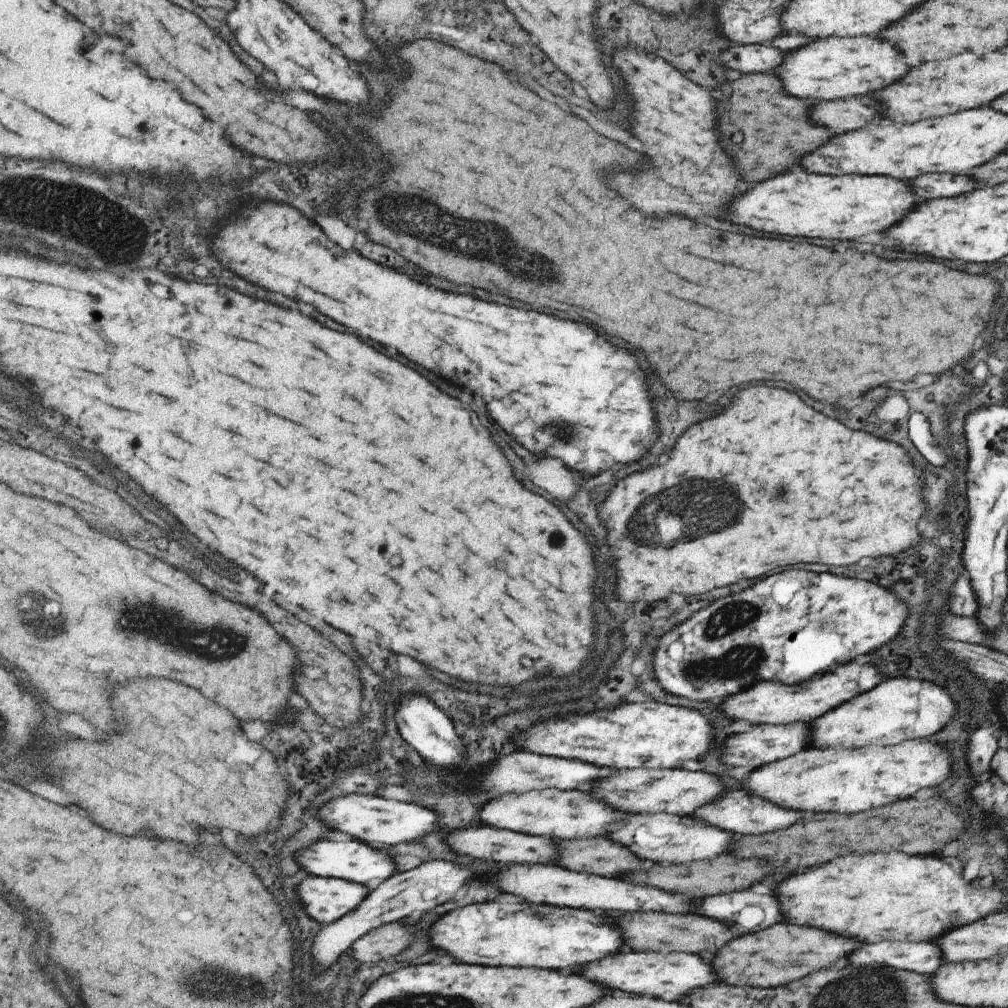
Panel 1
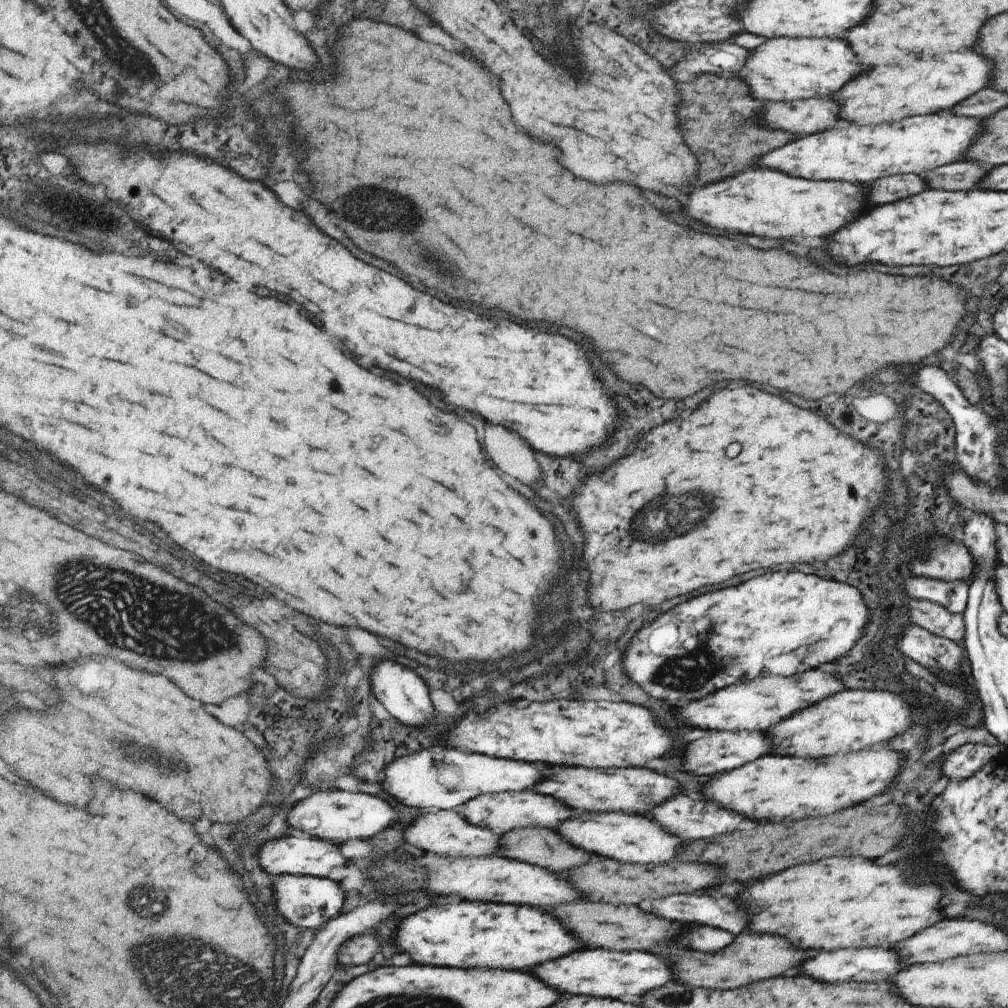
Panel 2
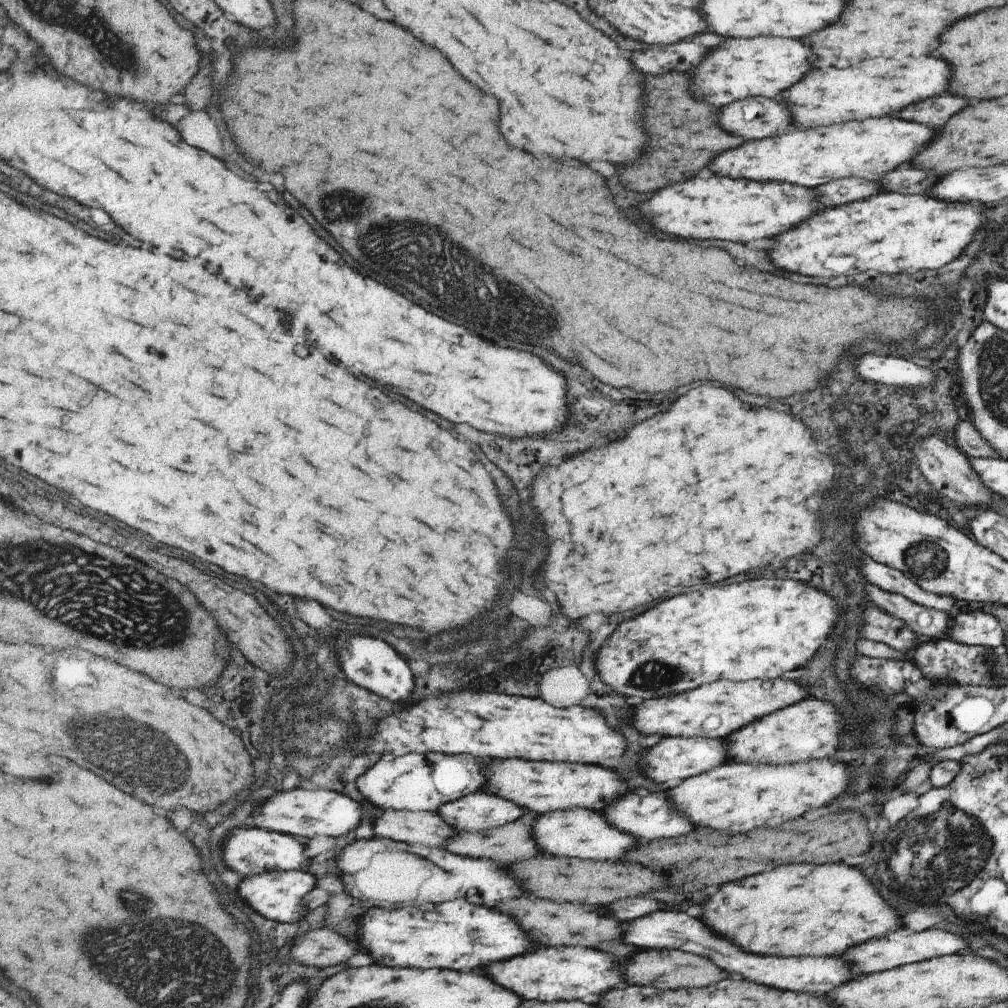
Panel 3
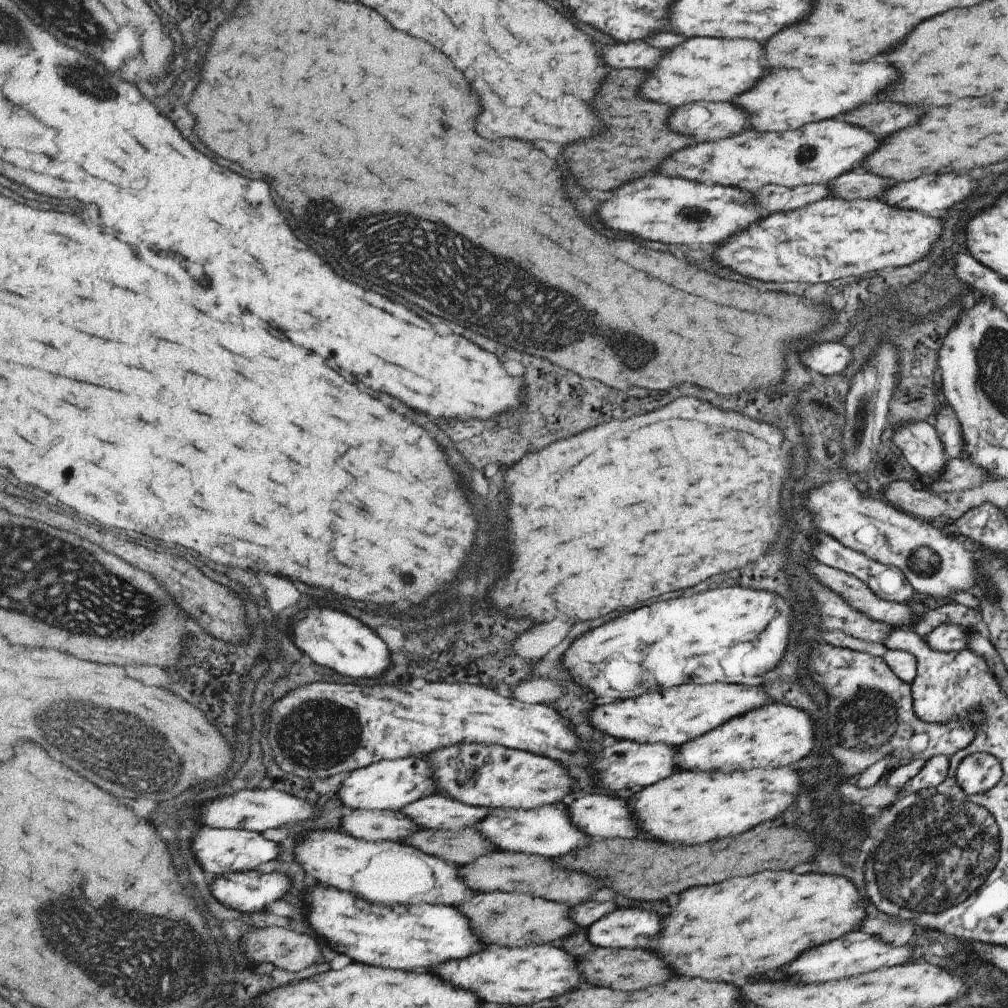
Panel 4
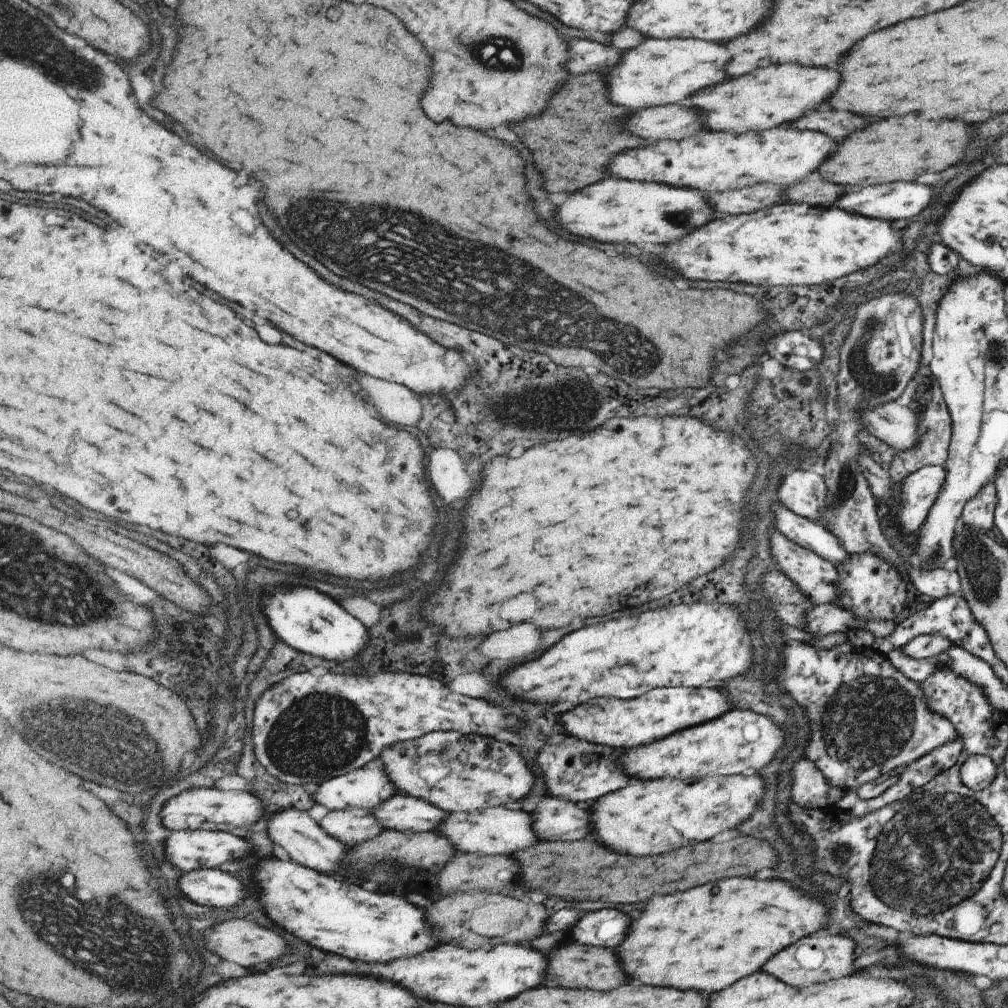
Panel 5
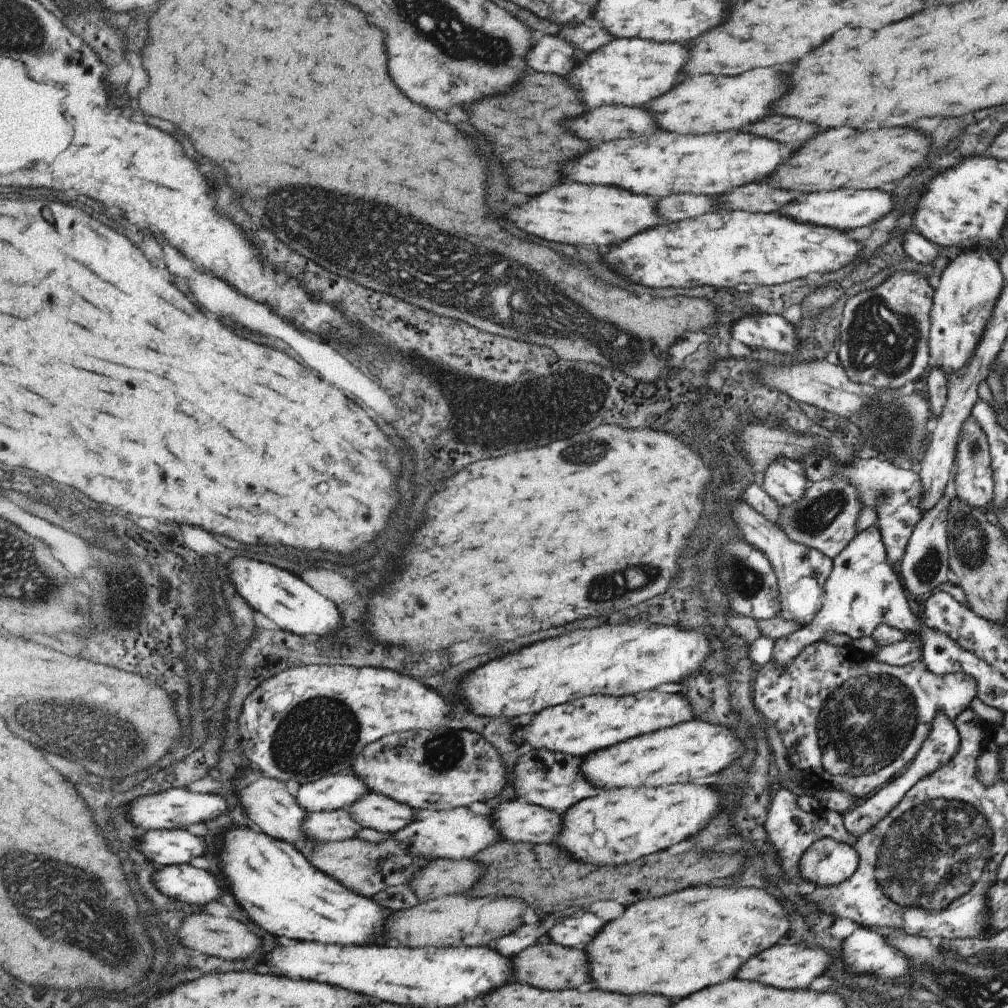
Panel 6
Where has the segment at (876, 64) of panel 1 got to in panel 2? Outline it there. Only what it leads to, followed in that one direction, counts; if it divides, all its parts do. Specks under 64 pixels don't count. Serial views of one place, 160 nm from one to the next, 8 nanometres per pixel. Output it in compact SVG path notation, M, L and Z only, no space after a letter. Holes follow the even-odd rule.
M773 37L765 39L759 46L748 50L742 67L737 76L741 79L752 99L764 101L779 101L789 103L792 100L827 98L833 96L847 81L854 79L867 66L859 66L860 56L851 52L851 49L841 39L801 37Z

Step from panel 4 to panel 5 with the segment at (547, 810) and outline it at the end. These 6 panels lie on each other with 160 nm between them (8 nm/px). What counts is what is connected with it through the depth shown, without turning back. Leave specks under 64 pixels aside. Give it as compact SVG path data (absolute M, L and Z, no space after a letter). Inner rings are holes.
M502 806L489 807L475 813L450 813L446 822L441 823L433 832L448 838L457 853L511 856L515 851L521 851L539 842L533 830L533 820L534 817L525 811L511 811Z

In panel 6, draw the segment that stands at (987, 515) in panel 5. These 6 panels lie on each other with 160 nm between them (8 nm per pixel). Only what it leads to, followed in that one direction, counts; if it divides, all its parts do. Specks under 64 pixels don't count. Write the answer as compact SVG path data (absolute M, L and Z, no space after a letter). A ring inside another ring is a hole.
M971 416L962 420L952 472L953 486L957 498L969 508L986 510L991 506L992 500L992 470L990 467L990 454L986 434L980 424Z

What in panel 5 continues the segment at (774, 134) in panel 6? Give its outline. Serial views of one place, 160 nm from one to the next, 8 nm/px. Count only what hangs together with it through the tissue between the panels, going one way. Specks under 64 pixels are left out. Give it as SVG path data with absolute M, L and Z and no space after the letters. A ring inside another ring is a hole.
M811 110L803 116L799 116L799 120L791 122L791 128L795 130L815 130L815 132L823 132L825 136L831 138L843 138L845 134L849 134L853 128L863 128L867 124L867 120L847 114L847 112L833 112L833 110Z

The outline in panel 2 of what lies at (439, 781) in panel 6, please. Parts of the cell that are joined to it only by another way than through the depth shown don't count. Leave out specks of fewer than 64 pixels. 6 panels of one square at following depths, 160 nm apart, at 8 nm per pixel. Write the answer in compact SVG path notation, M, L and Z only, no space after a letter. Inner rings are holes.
M566 766L551 772L553 776L535 783L531 790L543 796L553 797L572 811L589 812L620 812L645 814L656 804L677 794L678 783L661 773L644 768L604 768L592 769L587 767Z

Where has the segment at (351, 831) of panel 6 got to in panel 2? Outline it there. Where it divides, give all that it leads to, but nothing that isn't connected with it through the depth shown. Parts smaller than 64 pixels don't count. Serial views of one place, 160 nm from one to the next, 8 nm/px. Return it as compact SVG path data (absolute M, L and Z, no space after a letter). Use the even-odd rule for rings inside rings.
M442 809L436 812L427 812L417 817L417 820L404 830L405 840L411 846L411 850L421 853L437 853L444 857L482 857L495 855L499 838L491 834L489 829L473 826L465 820L465 817L450 809Z

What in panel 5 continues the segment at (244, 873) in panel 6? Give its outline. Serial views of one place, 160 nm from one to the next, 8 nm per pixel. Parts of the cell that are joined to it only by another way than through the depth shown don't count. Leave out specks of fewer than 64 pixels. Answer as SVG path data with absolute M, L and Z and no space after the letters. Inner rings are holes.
M274 857L259 862L255 880L267 916L276 925L281 924L281 928L323 952L343 954L361 962L389 962L443 944L425 922L425 910L409 902L401 893L371 890L359 882L349 882L293 860Z

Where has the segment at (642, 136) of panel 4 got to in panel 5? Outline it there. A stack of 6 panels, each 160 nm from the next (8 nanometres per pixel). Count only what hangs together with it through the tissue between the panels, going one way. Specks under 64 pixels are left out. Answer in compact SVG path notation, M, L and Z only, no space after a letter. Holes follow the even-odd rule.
M591 71L567 78L555 94L555 100L551 100L551 108L547 108L543 116L523 120L523 124L511 124L509 128L531 152L533 166L545 180L543 190L549 194L573 192L607 177L604 168L611 155L647 143L619 126L619 120L630 114L631 111L608 102L603 72Z

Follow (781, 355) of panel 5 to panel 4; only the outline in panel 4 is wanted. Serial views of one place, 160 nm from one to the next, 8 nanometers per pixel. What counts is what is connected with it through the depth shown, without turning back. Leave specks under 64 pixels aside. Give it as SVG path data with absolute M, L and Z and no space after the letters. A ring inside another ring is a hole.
M821 342L821 344L815 344L815 346L807 348L807 350L803 350L799 354L799 360L801 360L801 364L805 368L829 376L840 374L841 370L851 362L851 354L841 344Z

